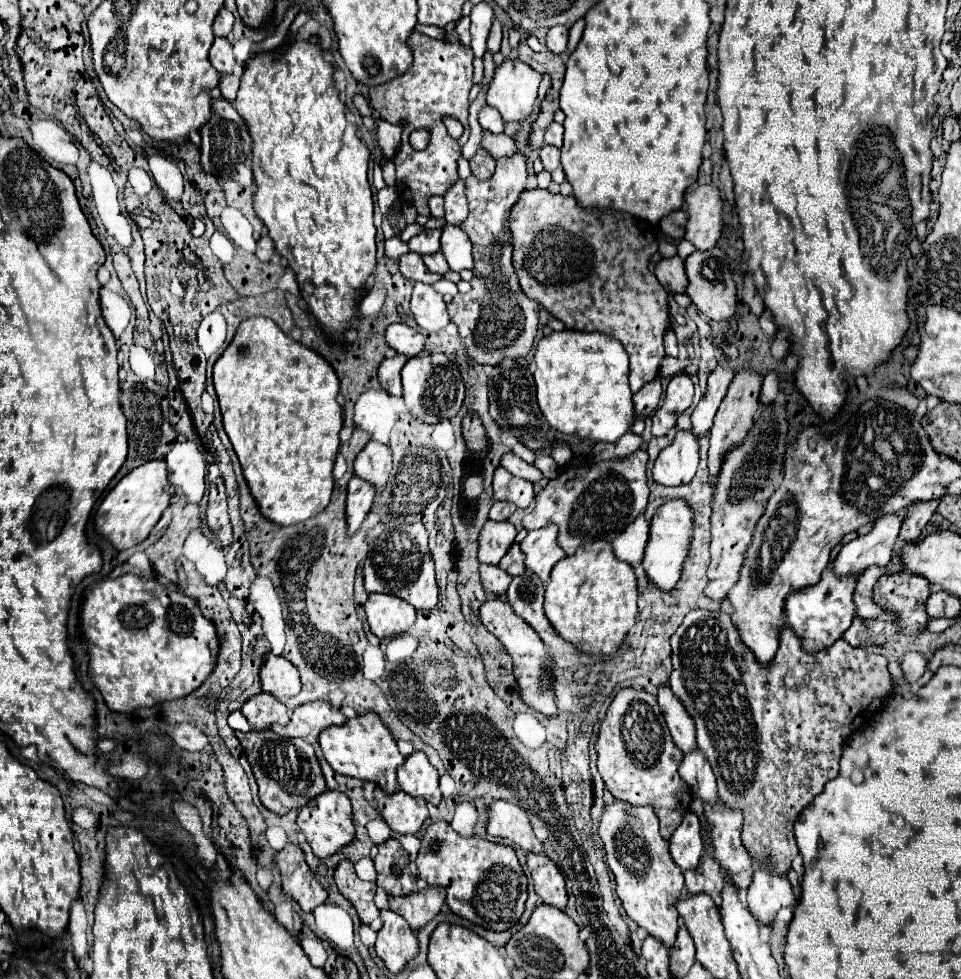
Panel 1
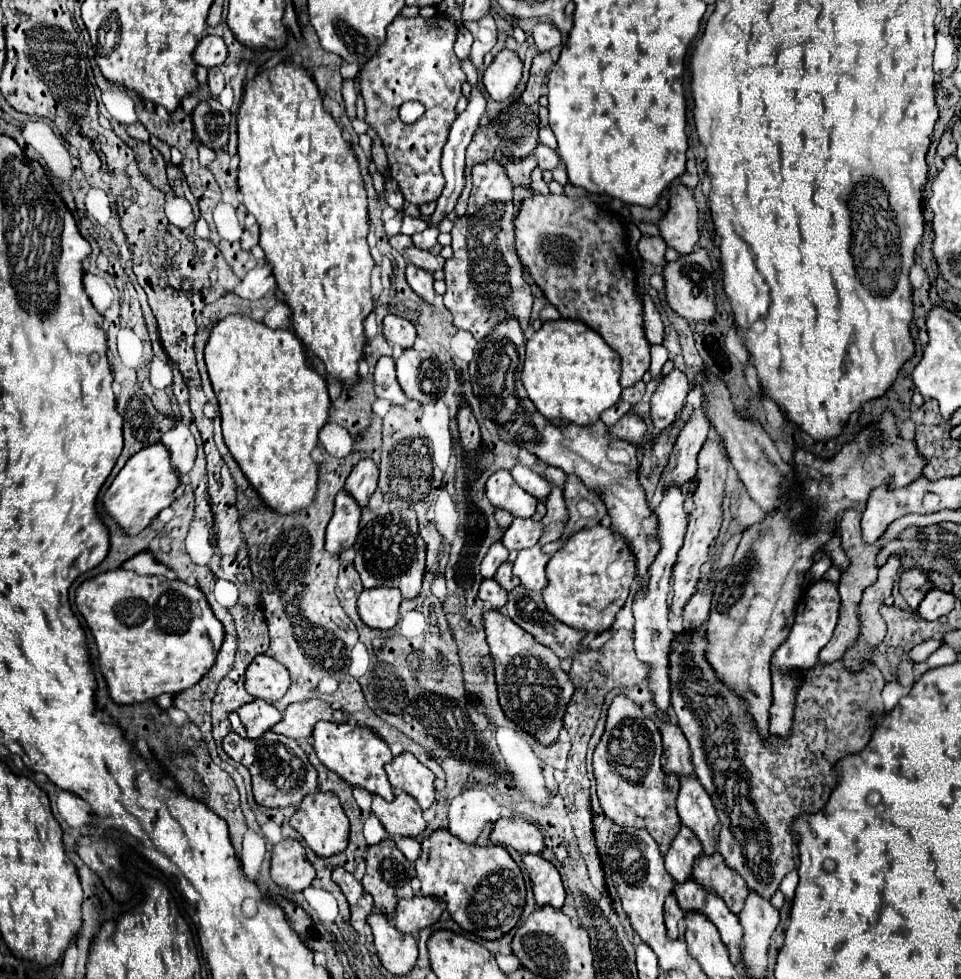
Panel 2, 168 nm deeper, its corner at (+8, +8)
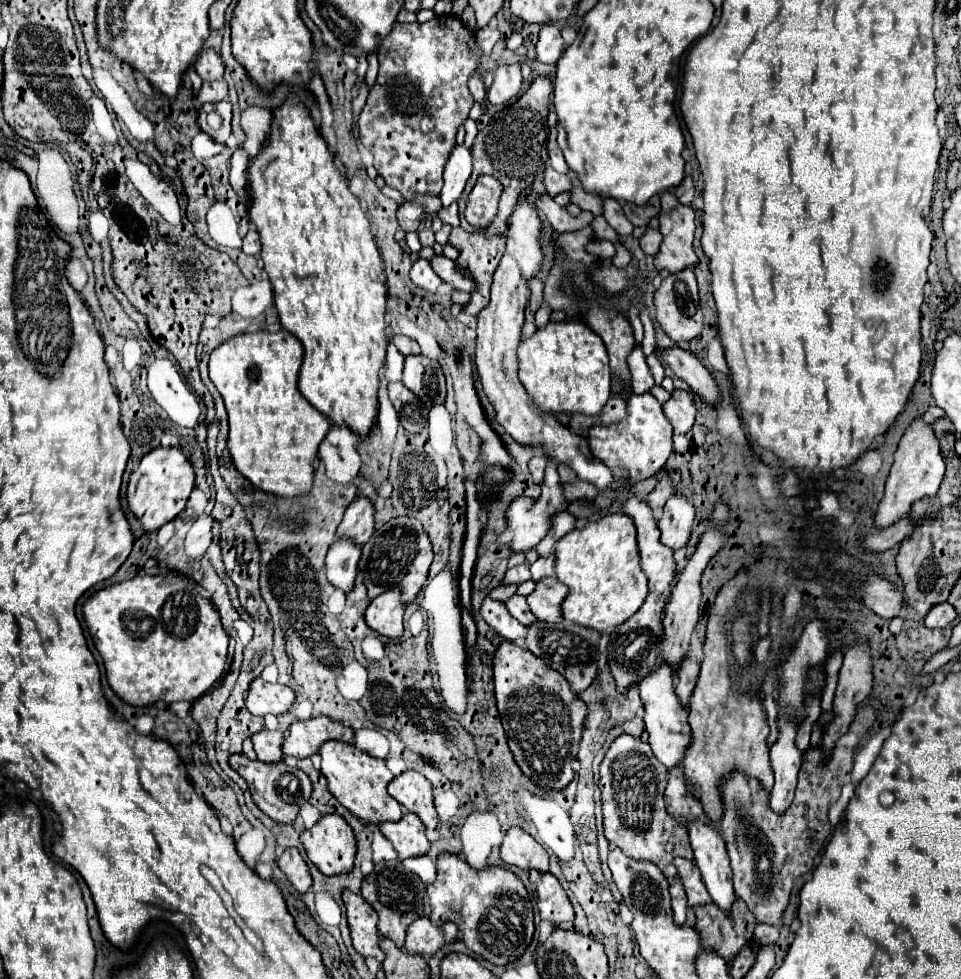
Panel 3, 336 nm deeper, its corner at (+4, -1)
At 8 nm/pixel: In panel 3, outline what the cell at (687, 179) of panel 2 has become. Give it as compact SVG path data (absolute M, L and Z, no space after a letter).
M687 175L683 179L683 183L675 189L675 195L679 201L683 201L683 205L689 205L693 199L695 199L695 185L693 185L693 179Z

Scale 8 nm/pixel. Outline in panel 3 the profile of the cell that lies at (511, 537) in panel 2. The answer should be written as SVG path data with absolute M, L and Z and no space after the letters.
M523 561L519 567L507 569L507 573L505 573L505 583L515 583L515 585L517 585L517 583L523 583L523 581L527 581L527 579L531 579L527 561Z

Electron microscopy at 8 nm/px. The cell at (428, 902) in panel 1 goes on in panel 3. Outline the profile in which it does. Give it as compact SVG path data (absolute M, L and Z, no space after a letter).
M425 915L415 919L409 925L407 939L405 939L407 953L419 953L423 957L431 957L443 945L445 945L445 939L443 939L441 927L435 927Z

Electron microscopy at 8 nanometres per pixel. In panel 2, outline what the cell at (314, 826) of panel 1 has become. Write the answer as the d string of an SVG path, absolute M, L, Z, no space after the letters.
M313 792L303 798L301 806L291 818L291 826L303 836L305 844L321 858L335 856L347 848L347 838L349 838L349 818L345 816L339 798L333 792Z

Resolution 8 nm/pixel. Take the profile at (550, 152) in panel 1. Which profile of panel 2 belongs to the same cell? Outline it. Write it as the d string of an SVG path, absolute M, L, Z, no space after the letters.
M543 144L537 146L537 150L535 150L535 158L537 158L541 170L555 170L557 164L559 164L559 156L557 156L557 152L551 150L551 148L547 148L547 146L543 146Z

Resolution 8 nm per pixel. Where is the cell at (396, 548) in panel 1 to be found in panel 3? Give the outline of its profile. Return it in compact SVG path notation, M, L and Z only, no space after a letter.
M393 517L383 527L373 531L367 545L361 547L359 573L363 575L363 581L367 585L369 599L375 599L377 595L391 591L393 587L399 587L403 603L413 603L427 579L431 561L431 543L421 523L415 517Z

